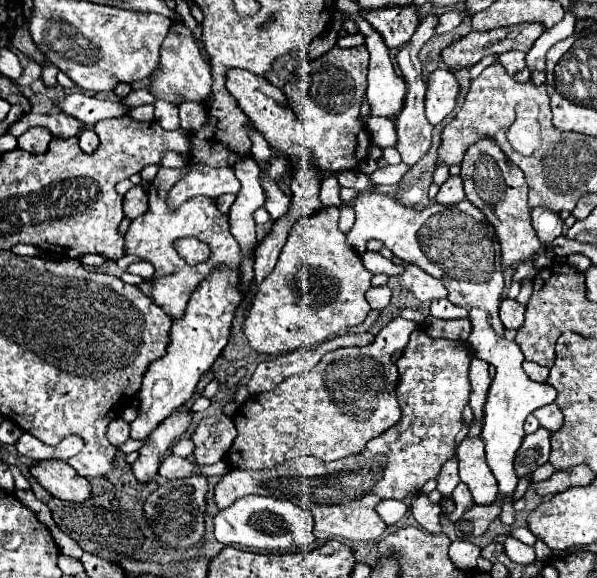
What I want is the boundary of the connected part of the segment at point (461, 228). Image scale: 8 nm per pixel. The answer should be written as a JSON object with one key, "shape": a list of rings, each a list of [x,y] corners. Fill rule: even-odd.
{"shape":[[[339,171],[336,178],[340,186],[350,186],[360,192],[354,202],[356,222],[346,232],[346,244],[354,252],[364,254],[368,240],[380,240],[386,248],[392,250],[394,256],[402,258],[408,264],[416,264],[434,278],[440,278],[448,290],[448,300],[468,310],[468,320],[472,322],[472,334],[468,336],[468,344],[476,358],[496,368],[484,406],[484,426],[480,438],[486,444],[486,462],[498,480],[498,490],[508,496],[506,504],[502,506],[500,518],[504,524],[512,524],[516,514],[516,510],[512,508],[512,492],[518,484],[518,478],[514,474],[514,456],[524,438],[522,426],[528,414],[556,400],[556,390],[548,384],[538,384],[530,380],[524,374],[524,356],[518,344],[504,338],[504,326],[498,318],[504,280],[500,264],[500,244],[494,236],[494,230],[490,240],[490,224],[486,216],[468,200],[454,206],[432,204],[416,212],[412,208],[404,208],[392,196],[372,192],[374,184],[360,171]]]}

